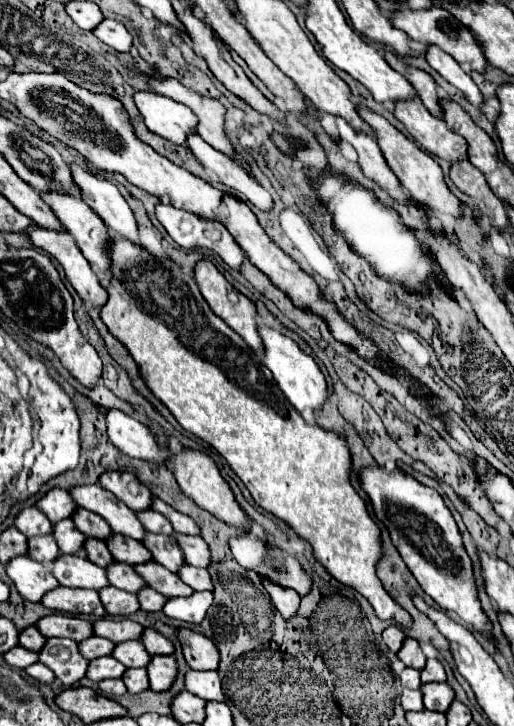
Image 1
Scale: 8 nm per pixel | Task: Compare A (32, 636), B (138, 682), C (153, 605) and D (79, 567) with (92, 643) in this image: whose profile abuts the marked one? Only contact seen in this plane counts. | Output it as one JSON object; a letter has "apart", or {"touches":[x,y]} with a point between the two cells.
{"A":"apart","B":"apart","C":"apart","D":"apart"}

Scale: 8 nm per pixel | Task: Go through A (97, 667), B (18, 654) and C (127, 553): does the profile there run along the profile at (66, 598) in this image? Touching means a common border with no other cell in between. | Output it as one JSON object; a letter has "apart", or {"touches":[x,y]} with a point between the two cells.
{"A":"apart","B":"apart","C":"apart"}

